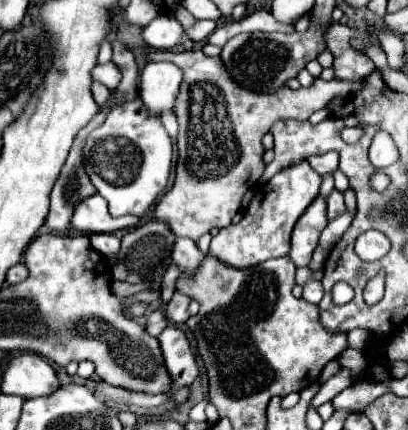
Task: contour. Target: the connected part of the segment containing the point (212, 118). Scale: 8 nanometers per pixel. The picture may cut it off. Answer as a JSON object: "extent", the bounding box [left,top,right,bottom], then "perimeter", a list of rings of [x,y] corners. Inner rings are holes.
{"extent":[148,49,362,241],"perimeter":[[[190,49],[190,51],[180,51],[180,53],[150,53],[148,59],[164,59],[164,61],[172,61],[176,63],[182,71],[184,71],[184,81],[180,85],[180,93],[176,97],[174,103],[174,111],[178,115],[178,163],[176,163],[176,179],[170,191],[166,191],[154,209],[156,219],[168,223],[170,231],[176,237],[190,237],[192,241],[196,241],[198,237],[202,237],[204,233],[208,233],[212,227],[228,227],[232,223],[232,217],[238,213],[240,203],[244,193],[254,187],[264,171],[264,149],[262,149],[262,137],[270,131],[272,123],[278,119],[308,119],[314,111],[324,109],[334,97],[348,97],[354,95],[356,91],[360,91],[362,81],[340,81],[340,79],[332,79],[332,81],[324,81],[324,79],[314,79],[314,83],[306,89],[290,89],[288,87],[280,87],[278,91],[268,91],[268,93],[256,93],[250,91],[238,83],[234,83],[230,79],[230,73],[226,71],[224,63],[220,57],[208,57],[204,55],[202,49]],[[214,85],[220,89],[220,95],[226,103],[220,105],[220,97],[214,97]],[[190,193],[204,193],[204,201],[196,201],[194,203],[194,195],[192,195],[192,203],[190,203]]]}

